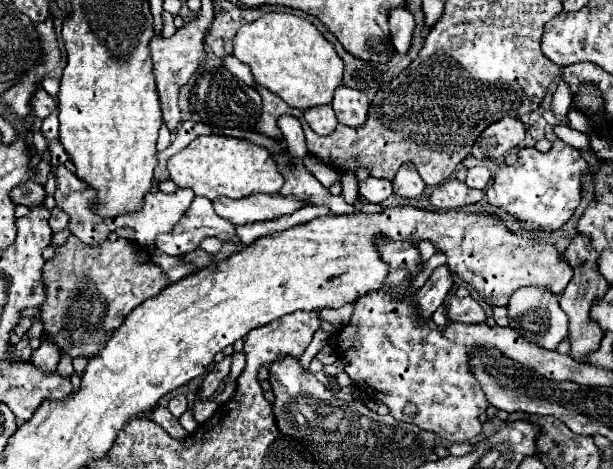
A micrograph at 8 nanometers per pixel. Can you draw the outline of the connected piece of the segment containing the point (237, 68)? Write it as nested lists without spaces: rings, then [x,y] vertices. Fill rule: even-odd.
[[[228,56],[224,62],[222,62],[236,78],[240,78],[242,82],[246,82],[246,84],[250,84],[252,88],[256,88],[258,84],[256,84],[256,80],[254,80],[254,76],[252,76],[252,72],[250,72],[250,68],[246,66],[246,64],[242,64],[240,60],[236,60],[234,56]]]

